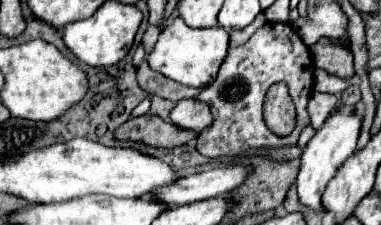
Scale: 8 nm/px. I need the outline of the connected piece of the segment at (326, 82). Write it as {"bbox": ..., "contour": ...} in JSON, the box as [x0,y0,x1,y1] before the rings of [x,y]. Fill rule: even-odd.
{"bbox":[313,69,351,96],"contour":[[[322,69],[314,70],[313,79],[313,91],[337,94],[337,96],[351,84],[351,80],[341,80],[333,75],[324,75]]]}

